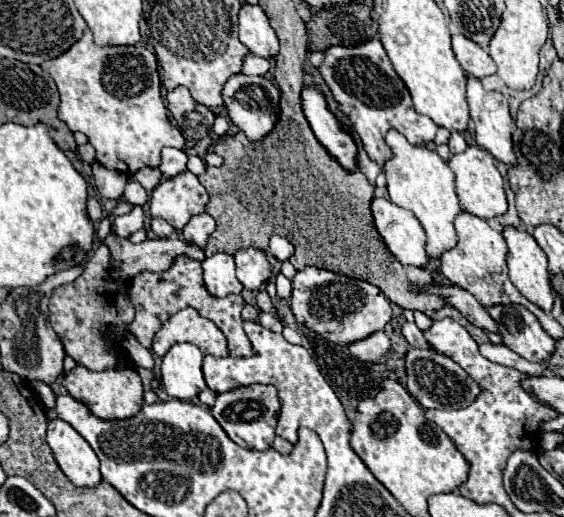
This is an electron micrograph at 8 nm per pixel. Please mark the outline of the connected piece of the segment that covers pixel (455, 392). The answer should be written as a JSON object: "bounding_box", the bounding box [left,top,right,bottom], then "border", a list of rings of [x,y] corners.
{"bounding_box":[405,348,483,410],"border":[[[409,348],[405,354],[405,368],[407,368],[407,390],[423,408],[461,410],[467,408],[471,402],[475,402],[477,396],[483,392],[483,388],[457,362],[453,362],[449,356],[431,350]]]}

